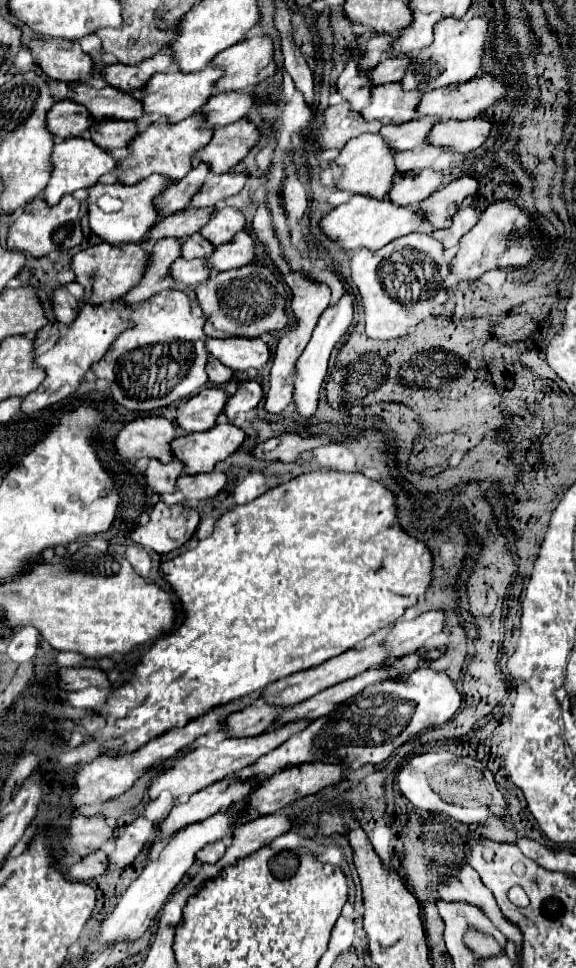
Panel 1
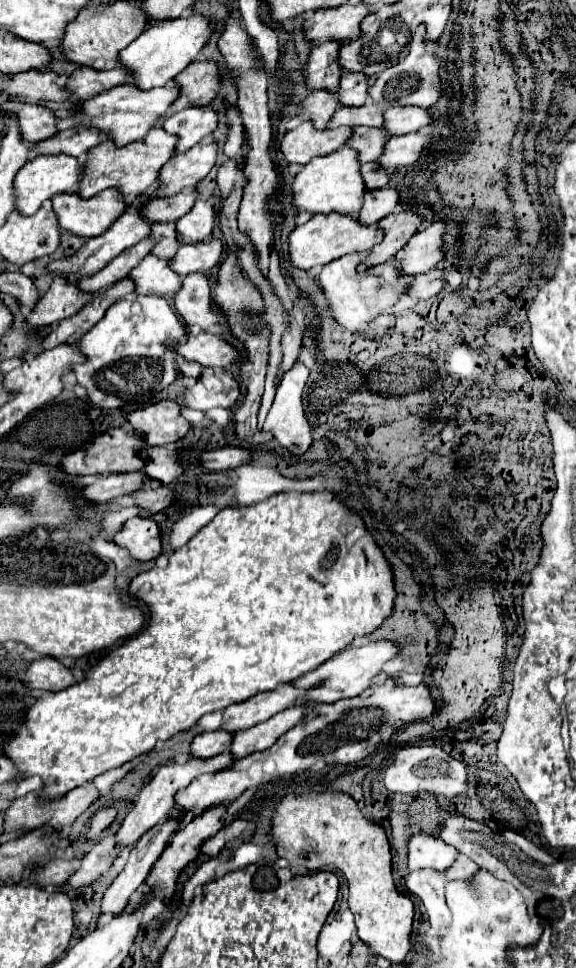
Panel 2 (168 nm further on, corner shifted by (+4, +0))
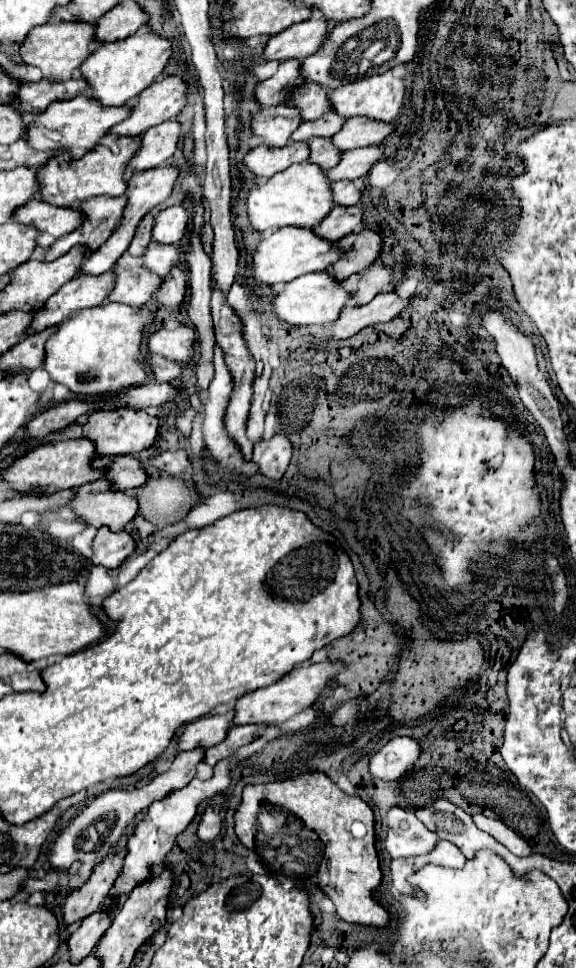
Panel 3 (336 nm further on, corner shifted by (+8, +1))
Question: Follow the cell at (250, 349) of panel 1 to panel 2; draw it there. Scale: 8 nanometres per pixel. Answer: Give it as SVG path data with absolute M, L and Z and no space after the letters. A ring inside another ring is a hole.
M200 332L196 336L188 334L186 342L176 344L176 352L184 360L192 360L208 368L224 368L240 360L240 354L236 352L236 348L232 348L226 340L208 332Z

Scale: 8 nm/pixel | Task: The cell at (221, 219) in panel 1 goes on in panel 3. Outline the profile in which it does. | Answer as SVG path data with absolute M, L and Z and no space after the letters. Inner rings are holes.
M182 205L168 207L156 215L152 239L158 243L178 245L188 231L188 211Z

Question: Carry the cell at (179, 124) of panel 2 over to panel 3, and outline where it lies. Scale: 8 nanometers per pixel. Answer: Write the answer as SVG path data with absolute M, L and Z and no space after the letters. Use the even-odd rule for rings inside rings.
M172 119L172 121L164 121L152 129L148 129L142 135L142 145L138 149L138 153L134 155L134 159L128 165L128 171L142 171L142 169L152 169L152 167L160 167L162 163L166 163L174 151L176 145L180 143L182 137L182 125Z

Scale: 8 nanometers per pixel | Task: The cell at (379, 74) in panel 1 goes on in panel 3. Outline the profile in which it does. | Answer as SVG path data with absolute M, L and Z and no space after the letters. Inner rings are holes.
M304 83L292 91L292 99L288 103L302 109L304 121L320 119L320 115L332 111L332 107L328 107L328 91L330 89L320 87L320 83Z

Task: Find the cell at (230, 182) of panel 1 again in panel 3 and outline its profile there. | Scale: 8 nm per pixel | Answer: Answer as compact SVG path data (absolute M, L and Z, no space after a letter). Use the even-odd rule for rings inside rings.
M94 197L80 203L80 209L86 213L84 223L66 239L56 239L48 249L44 261L52 261L68 253L74 245L86 245L88 249L98 249L112 235L114 227L120 225L124 207L126 207L126 197Z

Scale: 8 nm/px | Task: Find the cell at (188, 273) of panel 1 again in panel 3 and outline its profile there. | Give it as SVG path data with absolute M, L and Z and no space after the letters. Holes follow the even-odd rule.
M116 265L114 271L118 279L108 299L116 303L142 307L146 301L150 301L150 297L160 289L160 283L162 283L162 279L158 275L152 275L152 271L148 271L146 267L126 269Z

